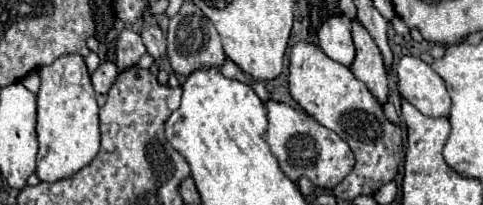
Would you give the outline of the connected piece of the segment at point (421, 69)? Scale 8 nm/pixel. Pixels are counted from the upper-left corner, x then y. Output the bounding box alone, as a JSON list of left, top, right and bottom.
[396,56,450,118]

